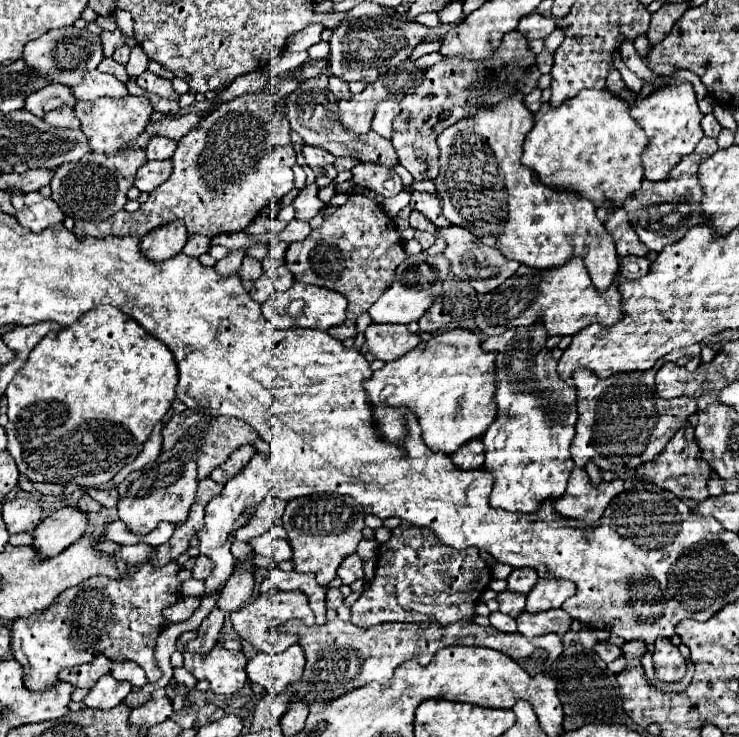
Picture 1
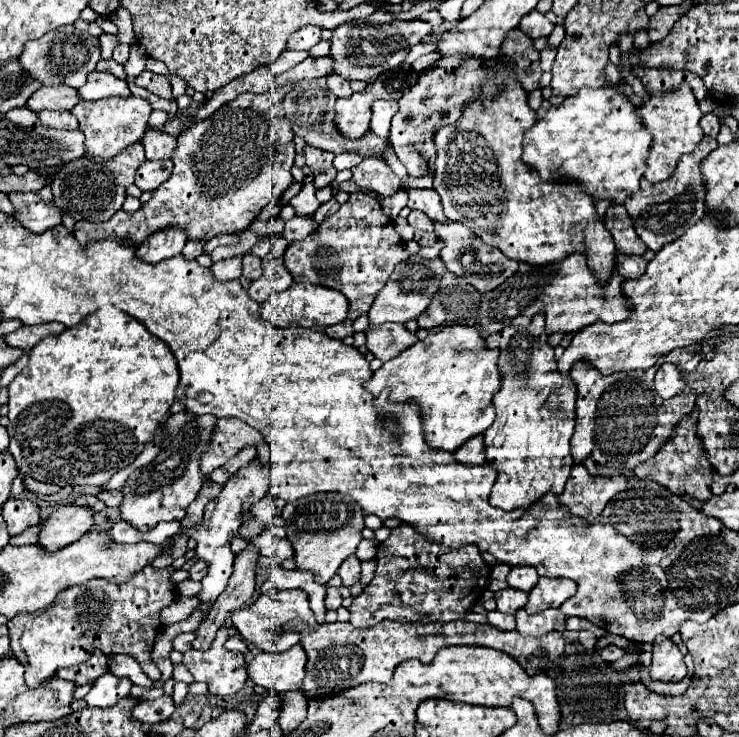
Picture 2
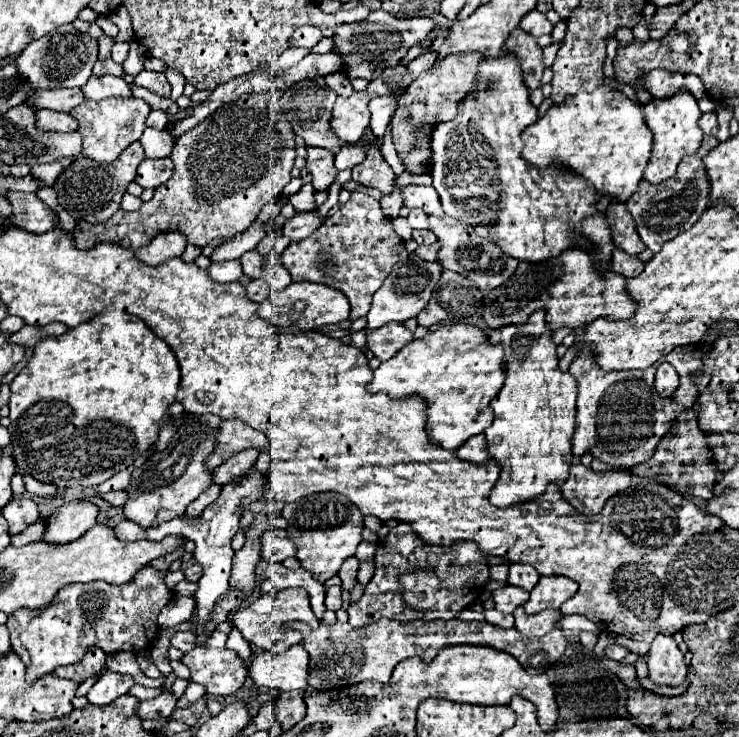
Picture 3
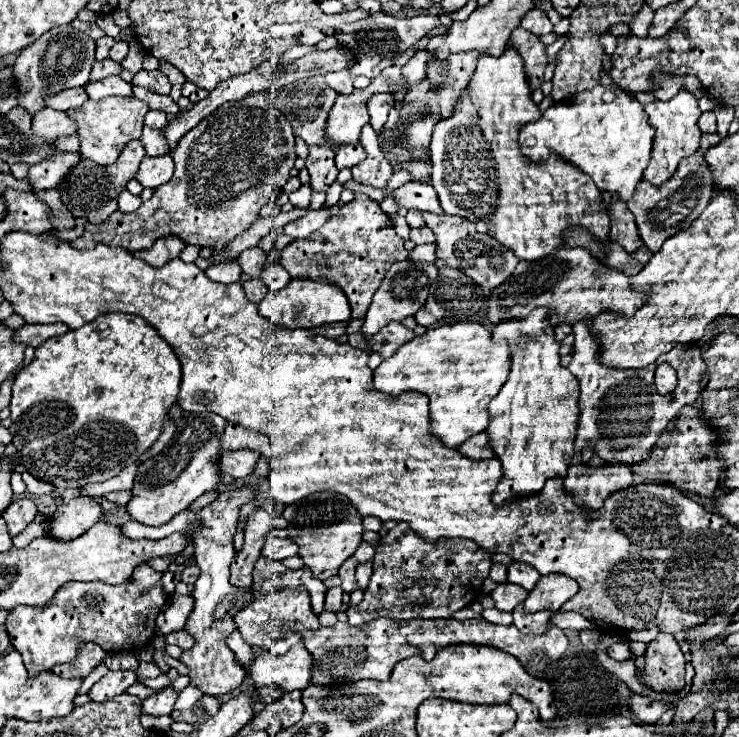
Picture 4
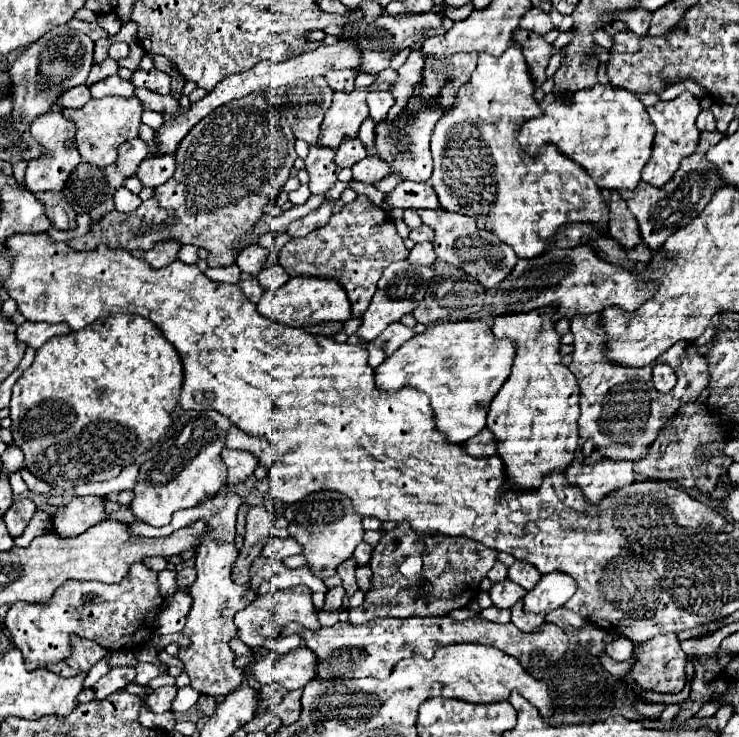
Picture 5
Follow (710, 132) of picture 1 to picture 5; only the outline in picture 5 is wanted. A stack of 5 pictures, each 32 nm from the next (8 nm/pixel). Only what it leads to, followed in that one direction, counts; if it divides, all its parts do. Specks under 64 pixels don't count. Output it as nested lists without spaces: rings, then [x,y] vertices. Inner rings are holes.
[[[702,110],[696,124],[698,124],[700,132],[704,132],[704,130],[712,132],[712,130],[716,130],[716,118],[714,118],[714,114],[710,110]]]

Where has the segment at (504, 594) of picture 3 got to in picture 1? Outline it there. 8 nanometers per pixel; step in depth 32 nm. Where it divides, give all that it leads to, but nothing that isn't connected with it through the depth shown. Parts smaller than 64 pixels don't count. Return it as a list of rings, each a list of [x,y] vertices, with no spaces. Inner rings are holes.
[[[500,592],[498,594],[498,602],[500,602],[500,612],[512,616],[512,618],[518,618],[526,608],[526,596],[524,594],[516,594],[516,592]]]

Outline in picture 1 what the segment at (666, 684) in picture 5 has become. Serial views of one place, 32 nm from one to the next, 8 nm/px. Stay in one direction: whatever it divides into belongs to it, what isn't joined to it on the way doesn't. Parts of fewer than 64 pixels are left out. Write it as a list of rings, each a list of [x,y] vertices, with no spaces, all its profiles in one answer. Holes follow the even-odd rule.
[[[666,638],[656,640],[654,670],[656,670],[656,678],[662,682],[678,682],[686,674],[686,662],[680,650]]]

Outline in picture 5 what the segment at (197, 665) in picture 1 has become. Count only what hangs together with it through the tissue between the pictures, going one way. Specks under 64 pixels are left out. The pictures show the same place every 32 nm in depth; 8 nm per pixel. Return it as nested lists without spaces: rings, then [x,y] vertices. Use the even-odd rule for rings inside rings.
[[[220,492],[216,498],[208,500],[206,504],[200,504],[196,508],[188,508],[188,510],[180,510],[174,514],[172,522],[162,526],[162,528],[154,528],[148,526],[144,522],[132,522],[130,532],[134,536],[146,536],[146,538],[162,538],[168,536],[172,532],[190,526],[196,520],[204,520],[208,530],[206,534],[200,538],[198,546],[196,546],[196,570],[198,570],[198,578],[196,582],[190,586],[190,596],[194,598],[192,610],[186,618],[186,626],[184,626],[184,634],[192,640],[192,646],[188,648],[180,648],[180,662],[186,666],[186,674],[190,676],[190,686],[194,690],[198,690],[200,694],[208,694],[208,696],[226,696],[232,690],[236,690],[242,684],[244,678],[244,670],[234,666],[236,654],[230,650],[228,642],[230,638],[238,632],[236,624],[234,624],[234,614],[242,608],[246,608],[248,602],[252,602],[256,598],[254,590],[248,586],[236,586],[232,584],[232,564],[238,556],[238,550],[234,546],[234,536],[236,536],[236,514],[238,508],[246,502],[246,498],[242,494],[232,494],[232,492]]]

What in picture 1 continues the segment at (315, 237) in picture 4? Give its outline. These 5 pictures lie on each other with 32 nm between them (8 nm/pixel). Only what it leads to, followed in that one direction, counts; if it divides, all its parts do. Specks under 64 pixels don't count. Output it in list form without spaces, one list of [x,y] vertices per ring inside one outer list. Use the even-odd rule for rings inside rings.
[[[350,194],[348,202],[324,220],[326,226],[312,230],[302,242],[286,250],[286,268],[298,282],[322,286],[348,298],[348,318],[356,320],[368,312],[382,292],[394,282],[394,270],[406,260],[404,246],[394,220],[384,214],[378,202],[362,194]],[[330,224],[342,224],[342,236],[330,230]]]

